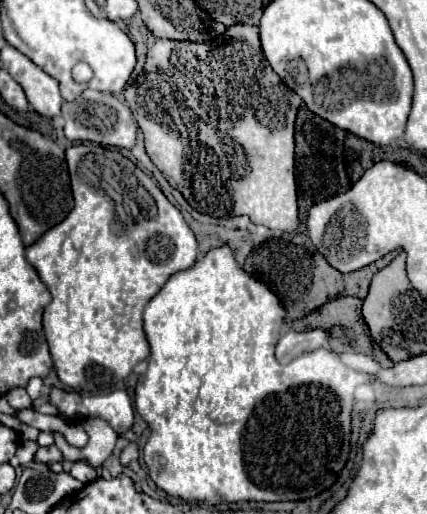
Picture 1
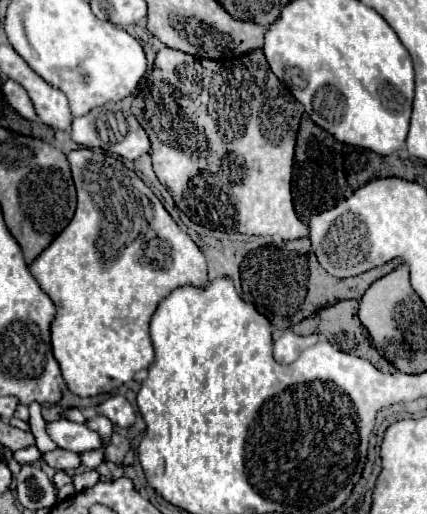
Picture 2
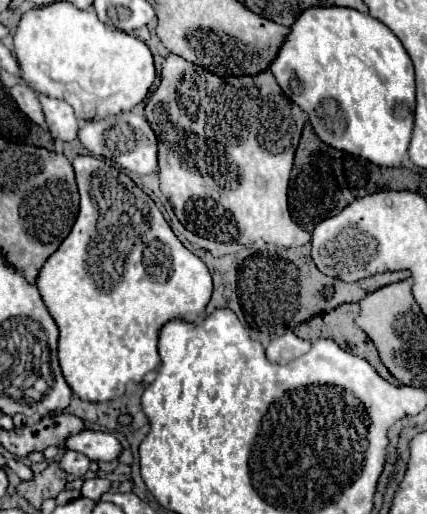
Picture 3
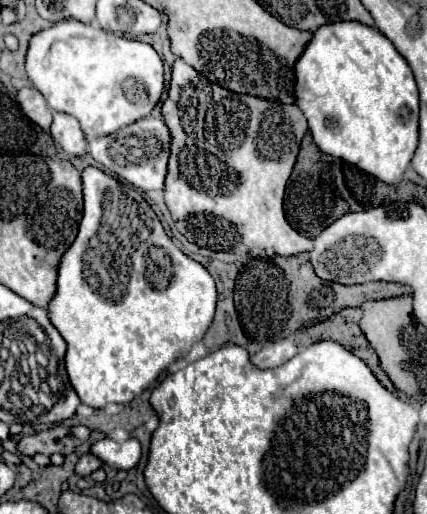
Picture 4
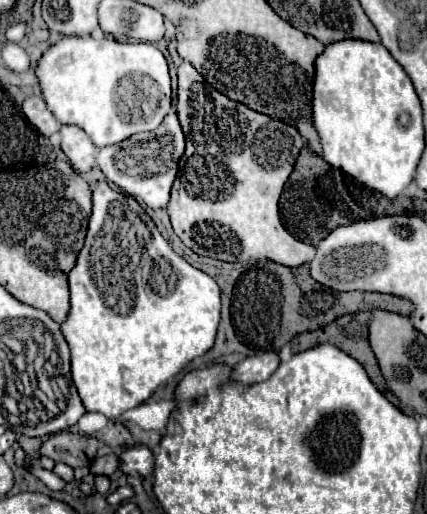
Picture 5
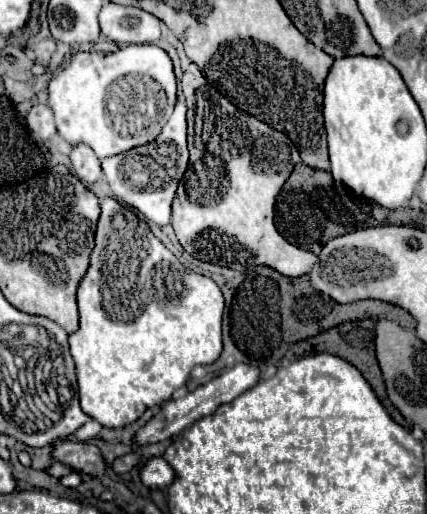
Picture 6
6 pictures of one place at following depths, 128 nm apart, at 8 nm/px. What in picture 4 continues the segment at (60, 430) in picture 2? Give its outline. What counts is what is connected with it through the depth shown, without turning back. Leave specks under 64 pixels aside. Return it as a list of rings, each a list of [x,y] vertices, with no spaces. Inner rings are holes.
[[[102,438],[90,446],[90,454],[98,456],[106,466],[116,470],[130,470],[140,460],[140,442],[136,438],[128,438],[118,444],[110,438]]]

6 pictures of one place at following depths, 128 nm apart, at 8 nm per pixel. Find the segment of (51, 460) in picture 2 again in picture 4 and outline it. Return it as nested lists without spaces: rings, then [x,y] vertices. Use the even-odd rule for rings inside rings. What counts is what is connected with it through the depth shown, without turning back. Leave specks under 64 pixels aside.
[[[84,454],[84,456],[80,456],[78,458],[78,462],[76,462],[76,466],[74,466],[74,472],[78,474],[78,476],[90,476],[96,468],[100,468],[102,466],[102,462],[100,462],[100,458],[96,458],[96,456],[92,456],[92,454]]]

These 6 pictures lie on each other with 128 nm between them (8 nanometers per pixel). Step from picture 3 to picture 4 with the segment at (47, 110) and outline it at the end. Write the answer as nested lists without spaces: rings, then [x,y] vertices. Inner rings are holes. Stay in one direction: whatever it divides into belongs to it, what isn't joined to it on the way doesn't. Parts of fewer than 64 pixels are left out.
[[[54,112],[50,134],[54,142],[58,142],[62,150],[70,156],[80,156],[86,152],[86,136],[80,128],[80,122],[74,116],[64,112]]]

